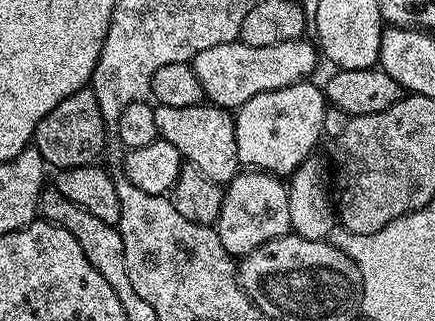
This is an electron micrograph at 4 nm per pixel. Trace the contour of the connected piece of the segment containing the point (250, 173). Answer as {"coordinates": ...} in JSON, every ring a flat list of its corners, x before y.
{"coordinates":[[241,170,226,185,222,213,216,218,214,226,218,241,222,241,226,253,233,257,249,255,260,245,266,245,266,241,274,241,289,234,292,231,292,222,285,180,266,171]]}

